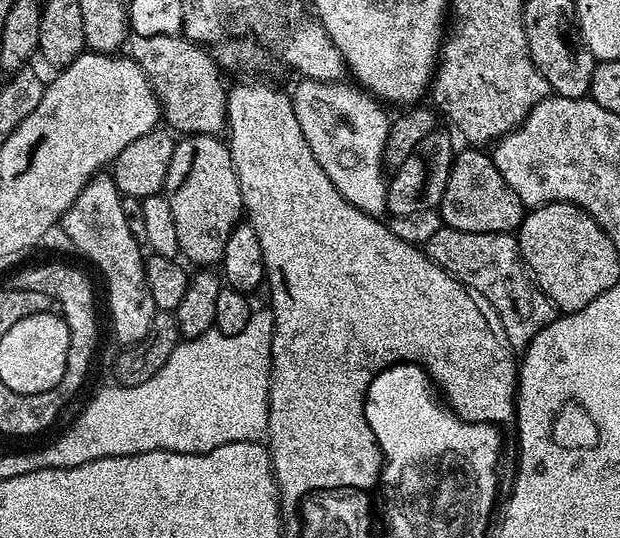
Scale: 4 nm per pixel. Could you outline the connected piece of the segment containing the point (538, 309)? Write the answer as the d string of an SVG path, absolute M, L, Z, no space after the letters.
M439 225L427 238L425 250L436 265L448 271L488 308L491 306L495 310L494 322L508 348L527 347L533 337L537 337L537 333L556 318L557 308L548 301L543 290L535 286L520 256L519 241L514 234L465 233Z

